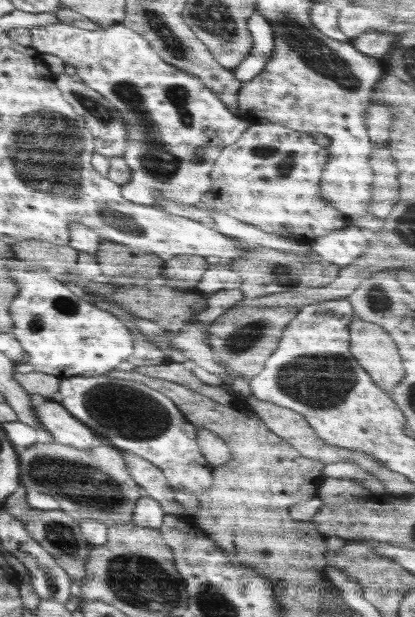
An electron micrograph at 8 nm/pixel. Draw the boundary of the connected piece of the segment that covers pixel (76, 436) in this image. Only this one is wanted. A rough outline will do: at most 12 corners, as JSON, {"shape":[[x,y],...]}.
{"shape":[[58,399],[33,410],[57,443],[89,449],[102,441]]}

